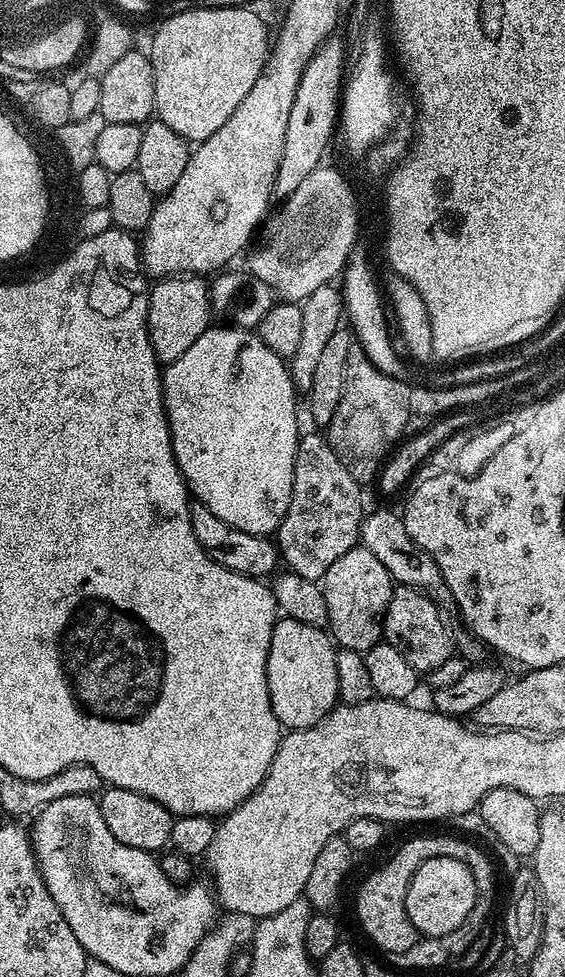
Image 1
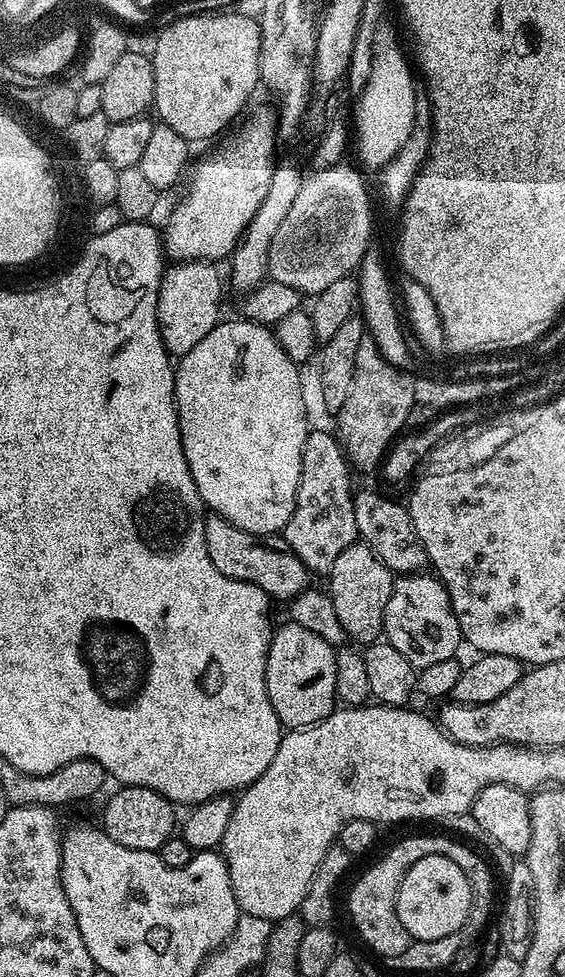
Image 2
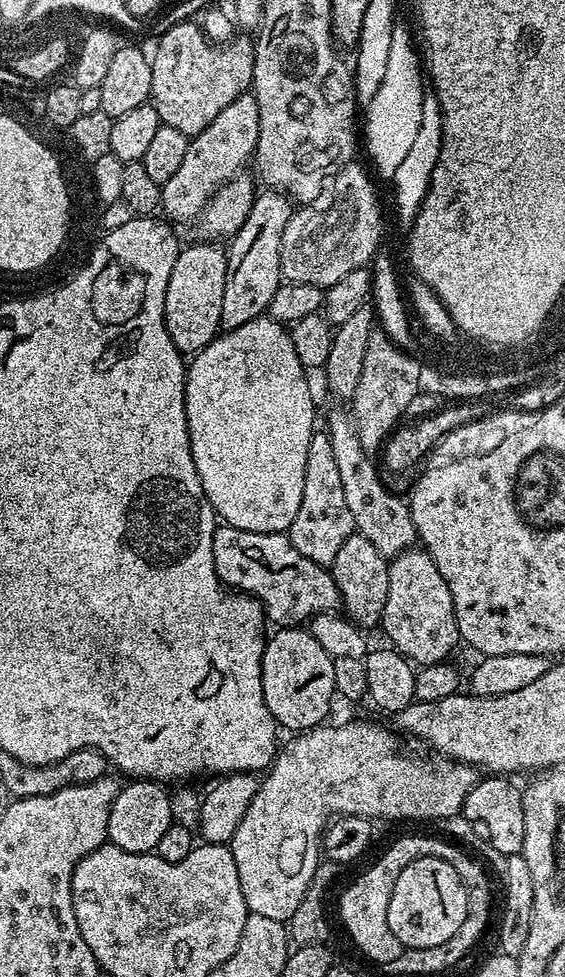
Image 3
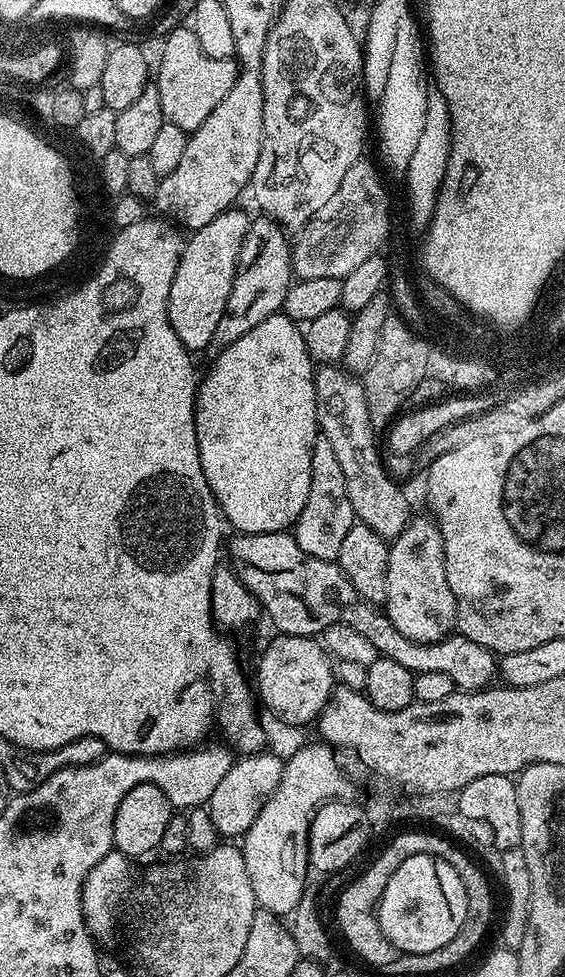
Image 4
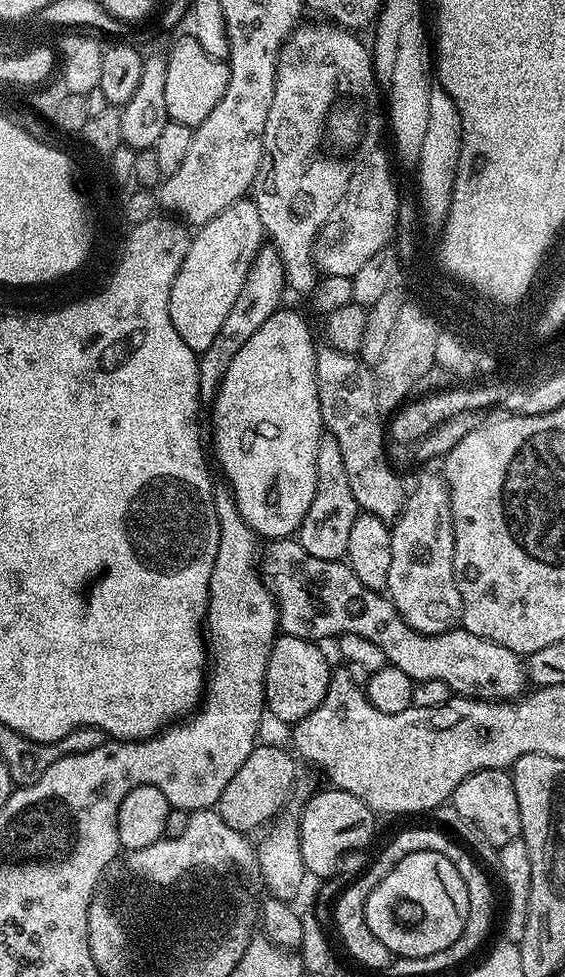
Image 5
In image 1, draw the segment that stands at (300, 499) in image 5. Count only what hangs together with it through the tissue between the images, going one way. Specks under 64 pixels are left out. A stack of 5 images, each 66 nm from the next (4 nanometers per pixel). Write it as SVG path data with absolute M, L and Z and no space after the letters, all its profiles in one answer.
M209 326L202 334L202 338L197 338L194 346L190 346L190 350L186 350L186 354L182 354L182 358L178 358L173 364L169 364L163 369L164 409L168 415L172 449L174 458L180 467L180 473L184 475L184 480L188 483L189 493L199 503L204 504L206 510L210 510L210 514L218 514L218 518L222 518L222 522L226 522L246 534L271 537L279 528L282 518L290 506L290 494L294 482L294 458L302 435L302 427L300 428L299 422L296 421L298 393L285 357L274 354L274 350L270 350L270 346L266 346L266 342L262 342L262 338L255 331L235 326L227 327Z

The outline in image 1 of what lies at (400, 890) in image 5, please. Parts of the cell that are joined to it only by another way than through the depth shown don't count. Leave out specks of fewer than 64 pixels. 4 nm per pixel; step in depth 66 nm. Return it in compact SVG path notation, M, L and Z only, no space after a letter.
M435 856L429 860L421 860L415 865L410 878L410 890L406 890L403 915L421 937L441 936L450 934L450 930L458 930L458 926L462 926L462 922L466 922L466 914L470 914L471 908L475 906L475 900L475 882L471 870L454 858Z

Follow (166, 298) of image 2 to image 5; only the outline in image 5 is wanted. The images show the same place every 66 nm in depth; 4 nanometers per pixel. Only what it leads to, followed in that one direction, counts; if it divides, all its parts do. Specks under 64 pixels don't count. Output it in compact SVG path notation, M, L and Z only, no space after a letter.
M250 198L235 200L222 214L195 229L188 241L186 258L182 258L182 266L174 278L174 286L170 286L170 322L174 322L178 338L182 338L192 352L202 353L214 342L265 240L258 206Z

